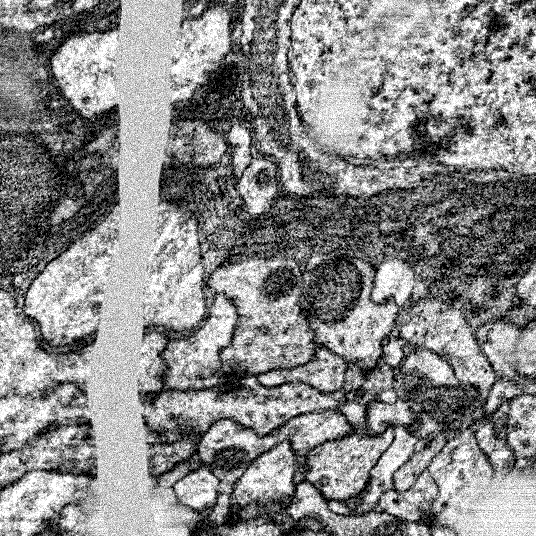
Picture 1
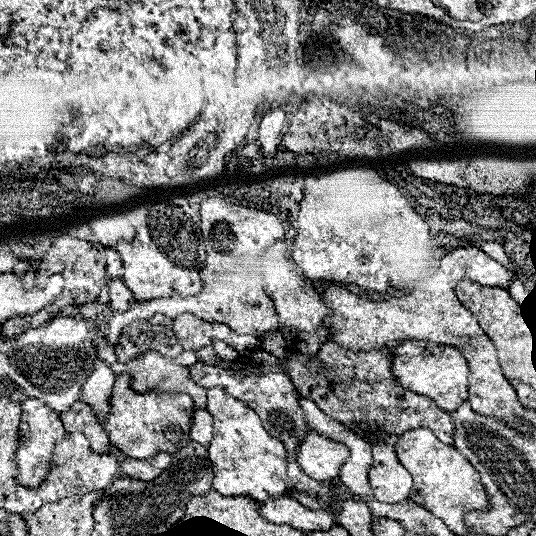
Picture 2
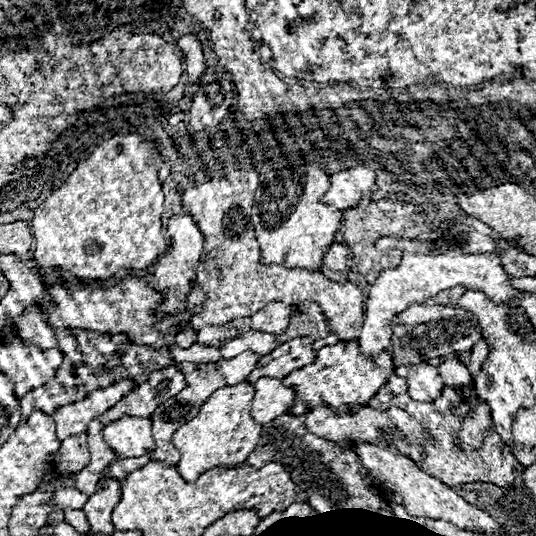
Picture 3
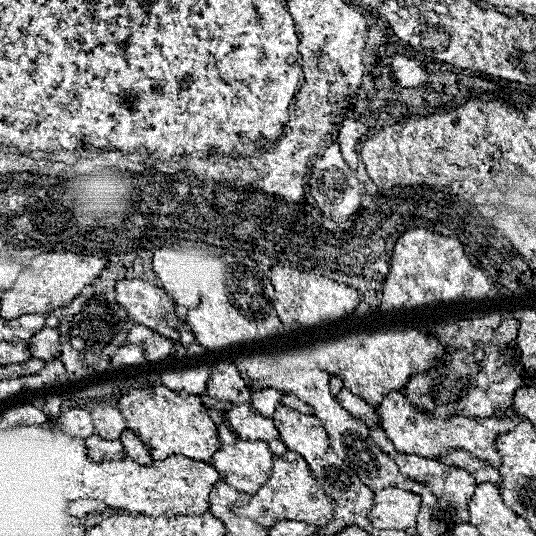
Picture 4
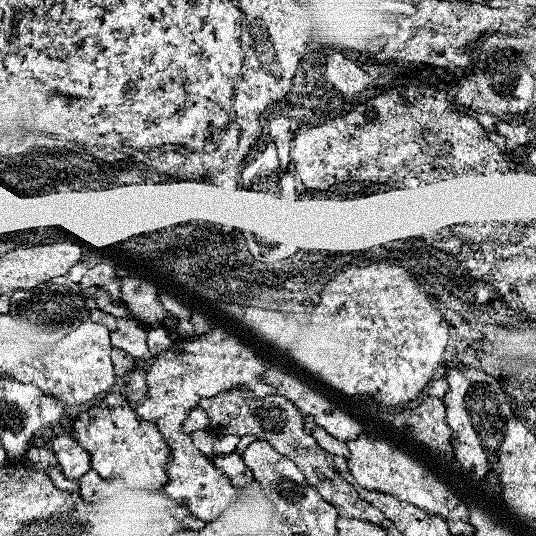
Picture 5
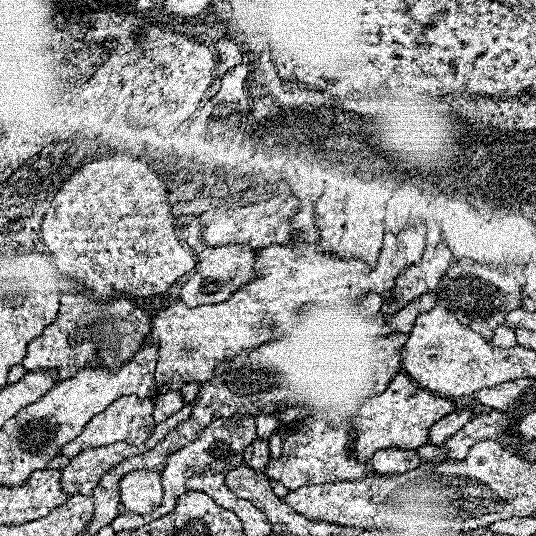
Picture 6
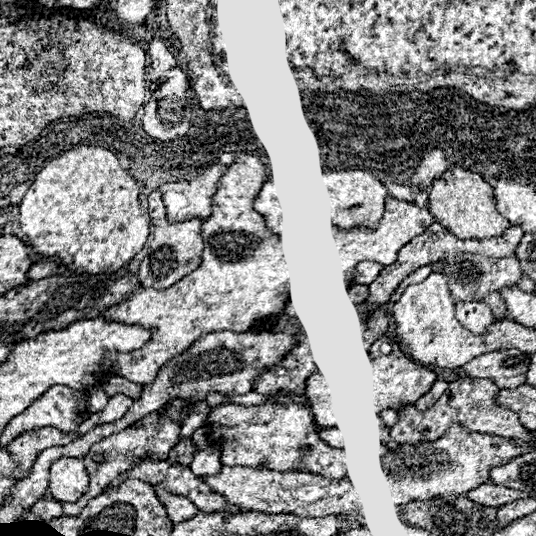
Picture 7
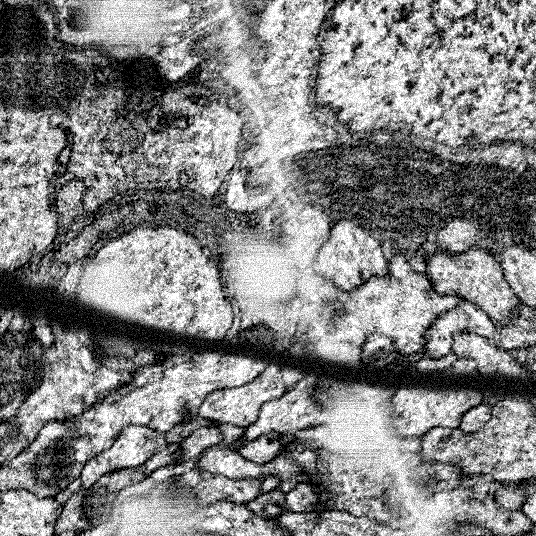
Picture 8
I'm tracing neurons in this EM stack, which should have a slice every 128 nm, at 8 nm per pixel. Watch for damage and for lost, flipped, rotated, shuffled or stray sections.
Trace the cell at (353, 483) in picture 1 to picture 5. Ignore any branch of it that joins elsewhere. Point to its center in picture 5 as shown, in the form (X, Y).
(117, 445)

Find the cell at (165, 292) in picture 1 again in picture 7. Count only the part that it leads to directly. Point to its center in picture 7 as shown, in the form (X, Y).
(87, 206)

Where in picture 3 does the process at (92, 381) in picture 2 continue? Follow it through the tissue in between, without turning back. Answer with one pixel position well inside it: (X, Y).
(424, 275)

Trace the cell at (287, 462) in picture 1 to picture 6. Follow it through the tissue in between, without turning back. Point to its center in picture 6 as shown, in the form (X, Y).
(245, 483)

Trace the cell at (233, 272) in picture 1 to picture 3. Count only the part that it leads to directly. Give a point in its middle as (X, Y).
(232, 269)

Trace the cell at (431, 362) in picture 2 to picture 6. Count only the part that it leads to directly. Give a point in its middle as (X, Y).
(130, 420)

